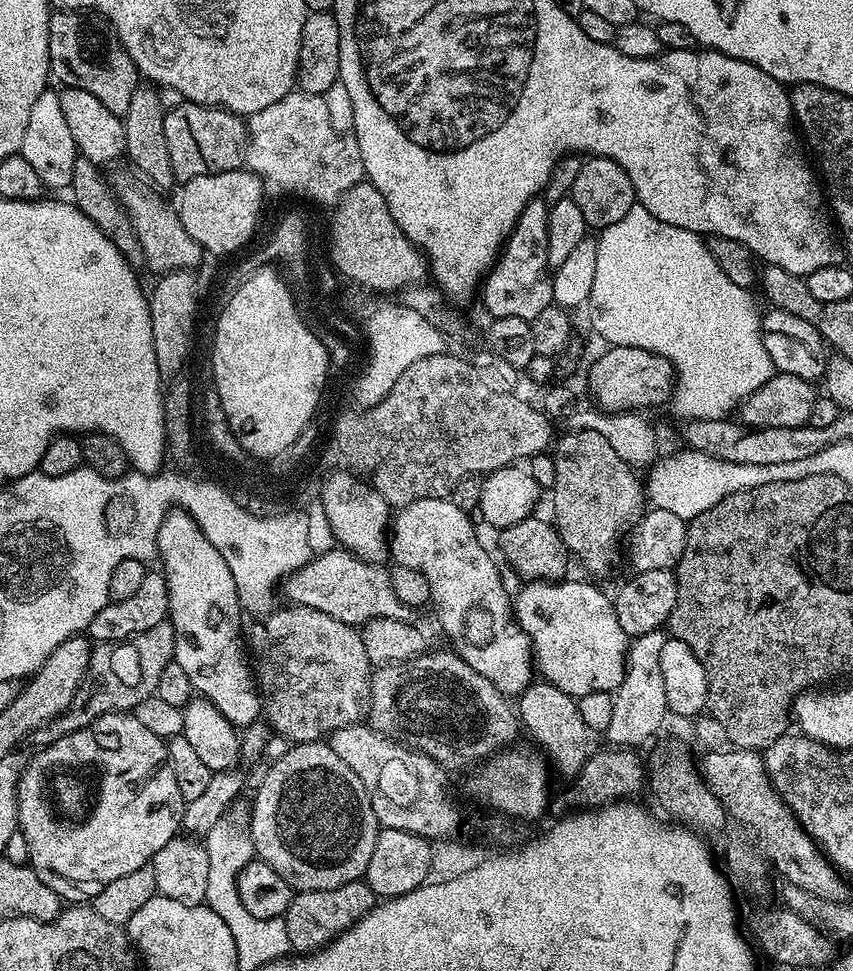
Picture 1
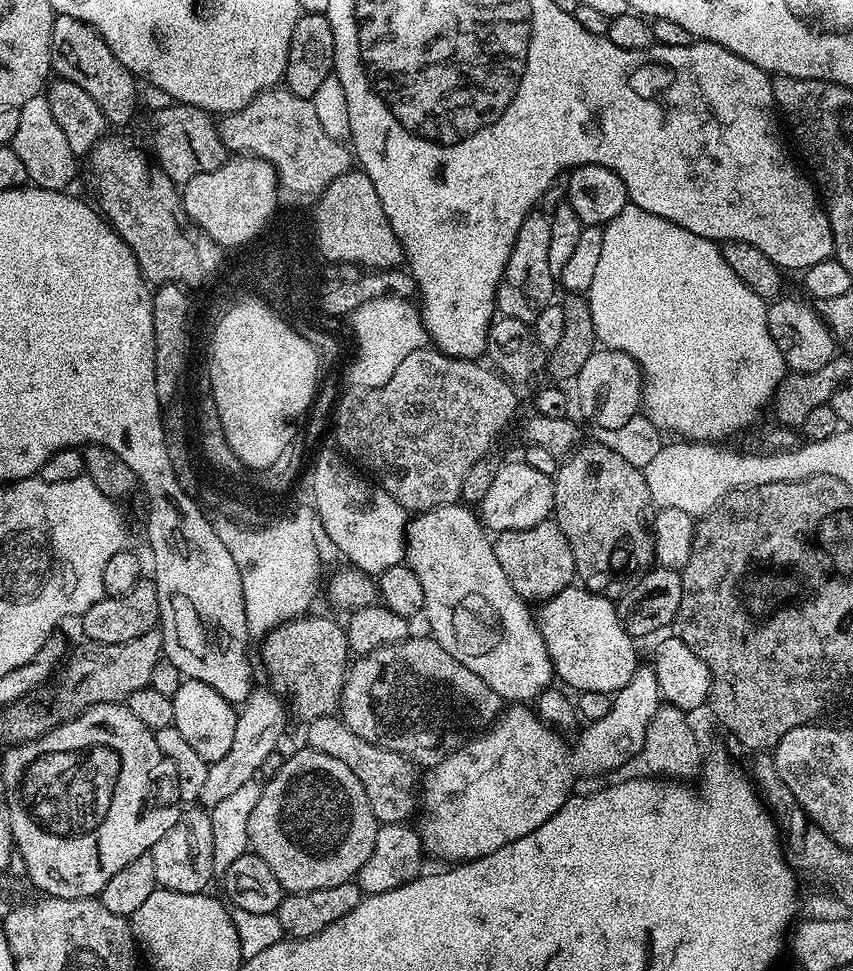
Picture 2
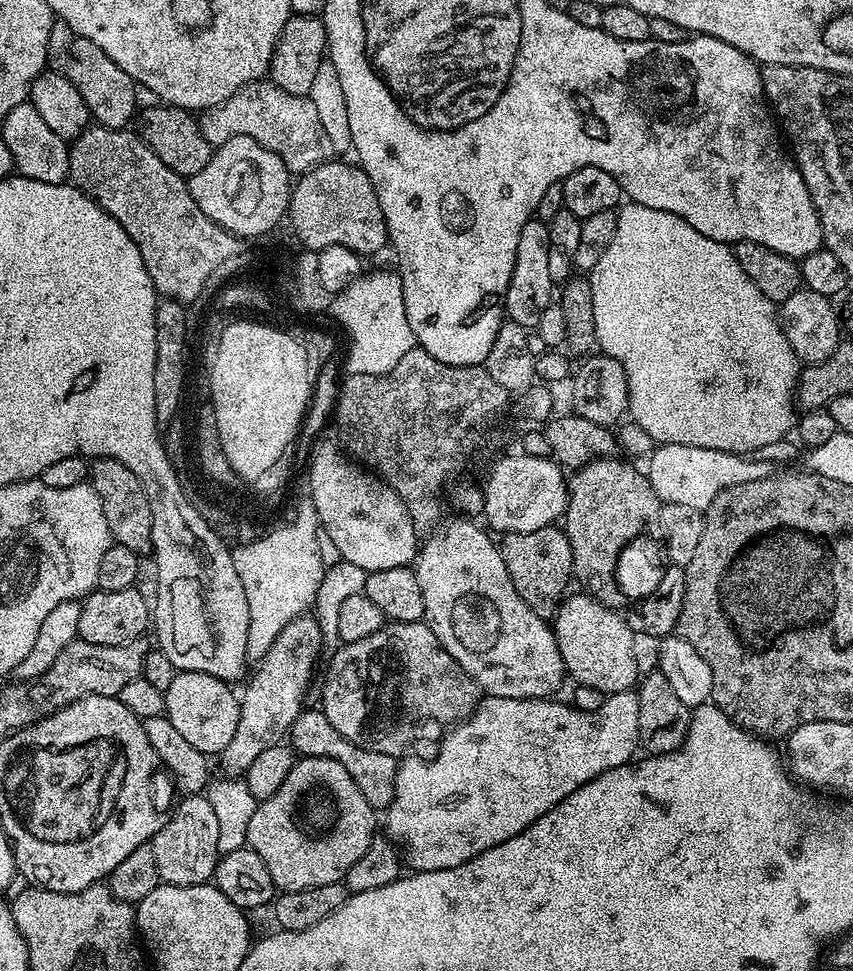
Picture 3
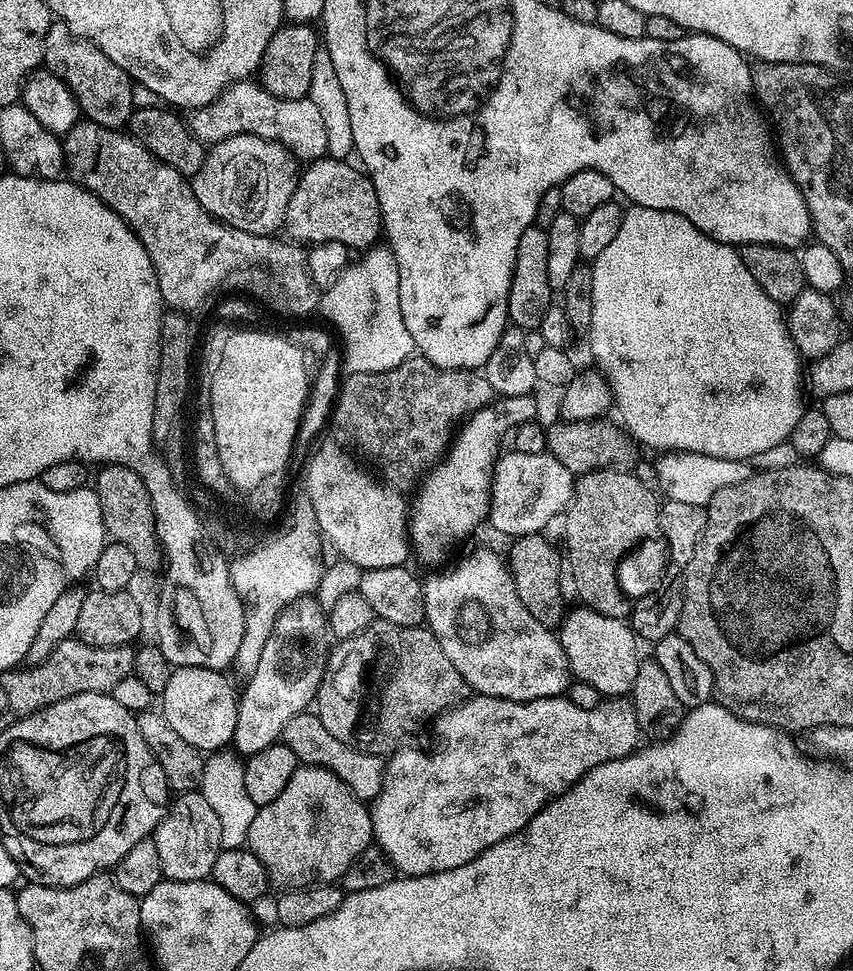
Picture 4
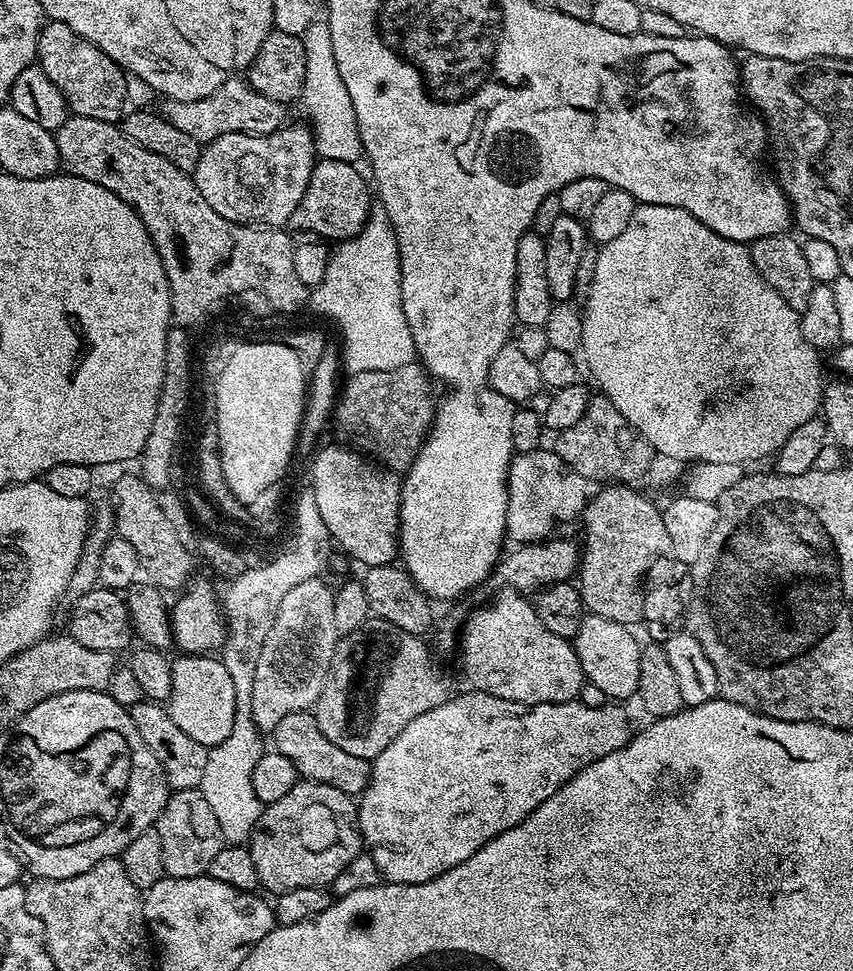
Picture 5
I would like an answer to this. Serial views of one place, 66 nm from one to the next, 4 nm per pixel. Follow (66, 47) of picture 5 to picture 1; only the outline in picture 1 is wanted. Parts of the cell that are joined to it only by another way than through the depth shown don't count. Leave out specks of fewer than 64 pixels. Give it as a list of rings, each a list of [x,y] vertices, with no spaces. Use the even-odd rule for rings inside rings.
[[[56,10],[50,18],[50,72],[69,88],[81,88],[94,94],[110,114],[121,118],[130,110],[130,98],[134,98],[142,77],[137,72],[130,54],[121,46],[115,32],[95,28],[83,20],[76,10]]]

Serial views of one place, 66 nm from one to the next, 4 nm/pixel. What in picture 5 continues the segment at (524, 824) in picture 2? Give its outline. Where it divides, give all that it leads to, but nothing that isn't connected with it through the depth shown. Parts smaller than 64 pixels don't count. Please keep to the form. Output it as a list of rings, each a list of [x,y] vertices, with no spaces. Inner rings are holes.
[[[467,691],[461,696],[460,693],[453,695],[451,700],[442,702],[442,706],[434,706],[426,710],[426,714],[418,714],[418,718],[414,718],[414,722],[410,722],[402,730],[402,734],[398,734],[398,738],[394,738],[394,742],[390,742],[390,746],[386,746],[386,750],[382,750],[382,754],[378,754],[376,759],[371,761],[372,773],[368,779],[368,785],[364,787],[364,791],[358,797],[356,822],[360,826],[360,839],[363,847],[367,855],[372,856],[374,862],[378,862],[378,870],[385,881],[393,884],[421,884],[438,878],[438,874],[446,870],[454,870],[454,866],[466,862],[466,858],[470,858],[470,854],[486,846],[486,842],[518,826],[518,822],[525,820],[539,804],[546,802],[546,798],[550,798],[550,794],[554,794],[554,790],[558,790],[567,780],[574,778],[574,774],[590,766],[590,762],[598,762],[598,758],[606,758],[606,754],[614,754],[614,750],[627,744],[630,739],[628,716],[620,709],[623,707],[616,702],[593,708],[582,706],[579,702],[529,706],[513,700],[503,700],[489,692]]]

